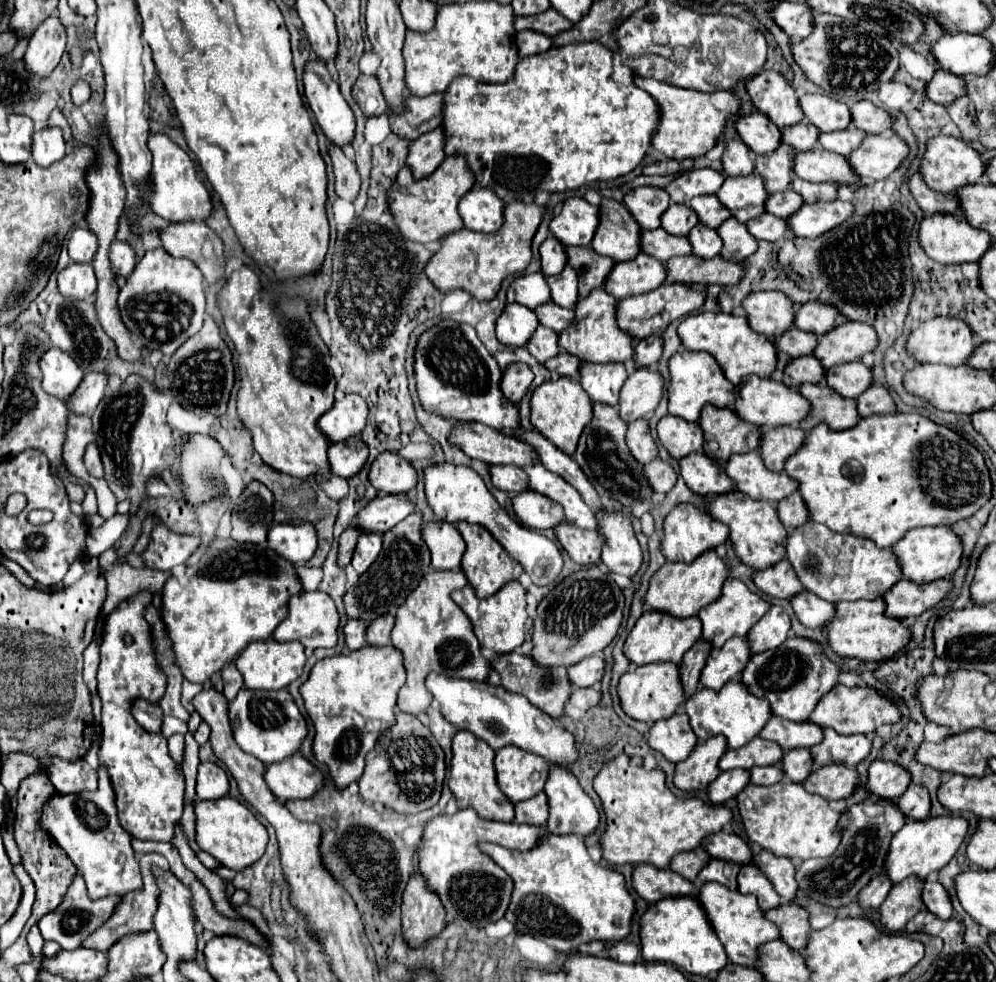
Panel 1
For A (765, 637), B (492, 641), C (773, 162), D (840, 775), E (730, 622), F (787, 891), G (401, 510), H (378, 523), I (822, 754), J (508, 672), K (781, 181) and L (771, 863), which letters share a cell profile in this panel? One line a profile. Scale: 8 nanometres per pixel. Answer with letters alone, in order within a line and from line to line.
A
B
C K
D
E
F L
G H
I
J

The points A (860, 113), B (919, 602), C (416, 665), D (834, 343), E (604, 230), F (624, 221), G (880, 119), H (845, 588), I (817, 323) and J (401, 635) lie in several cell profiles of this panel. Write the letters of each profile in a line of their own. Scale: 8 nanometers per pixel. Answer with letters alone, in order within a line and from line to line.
A G
B
C J
D
E F
H
I

